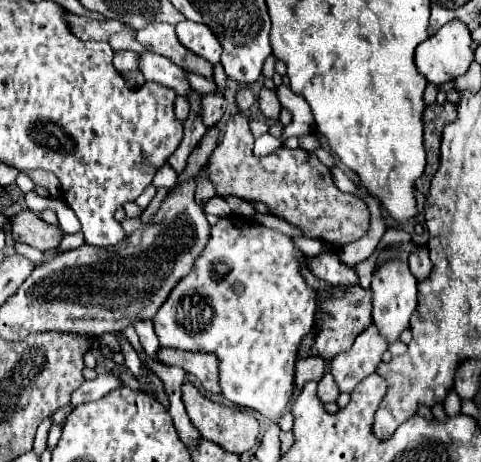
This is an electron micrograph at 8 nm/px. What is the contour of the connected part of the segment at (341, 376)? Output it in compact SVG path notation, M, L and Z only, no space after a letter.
M376 325L366 327L354 341L354 345L332 359L330 373L334 375L340 391L352 393L354 387L366 379L382 361L382 353L388 349L388 341L380 335Z

